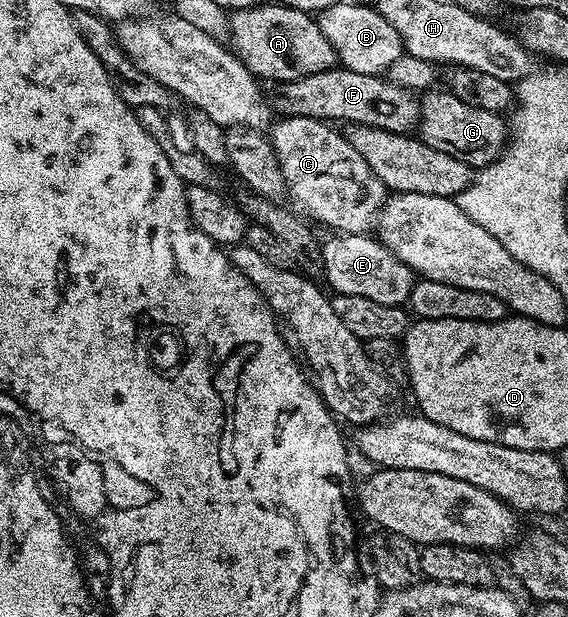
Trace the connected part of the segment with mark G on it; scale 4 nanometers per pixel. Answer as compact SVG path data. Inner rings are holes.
M432 89L426 92L419 101L417 135L425 145L429 145L433 149L441 149L441 153L449 153L449 157L457 157L457 161L465 161L473 169L478 169L486 167L487 164L499 158L509 137L509 127L504 116L498 111L473 109L469 105L465 105L465 101L453 97L446 89Z

